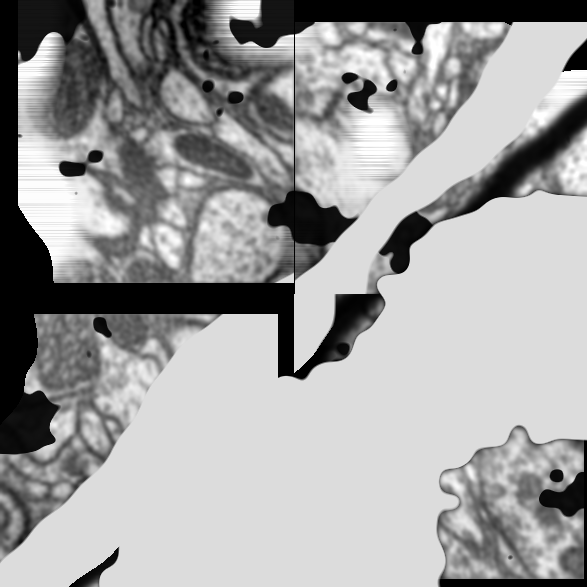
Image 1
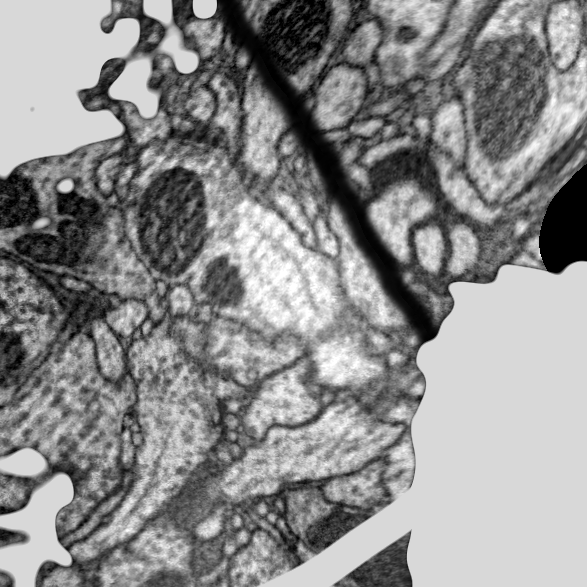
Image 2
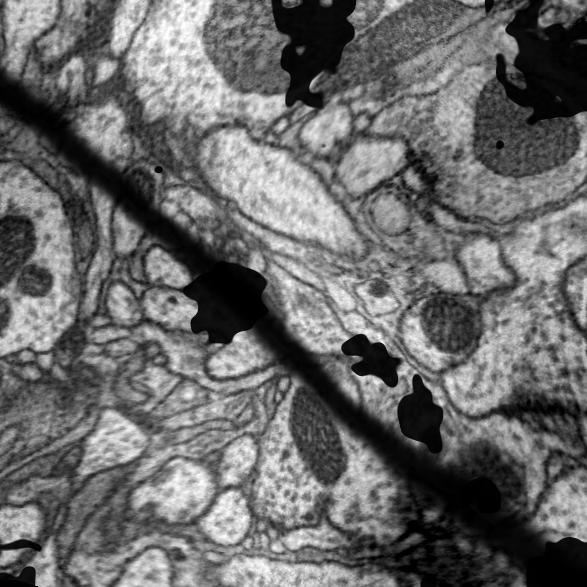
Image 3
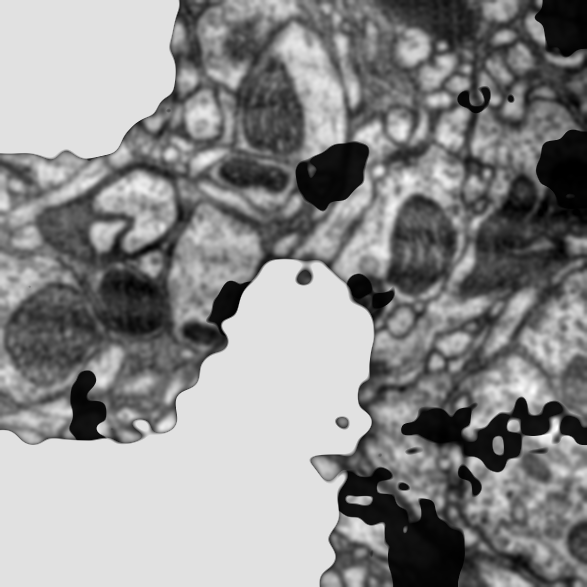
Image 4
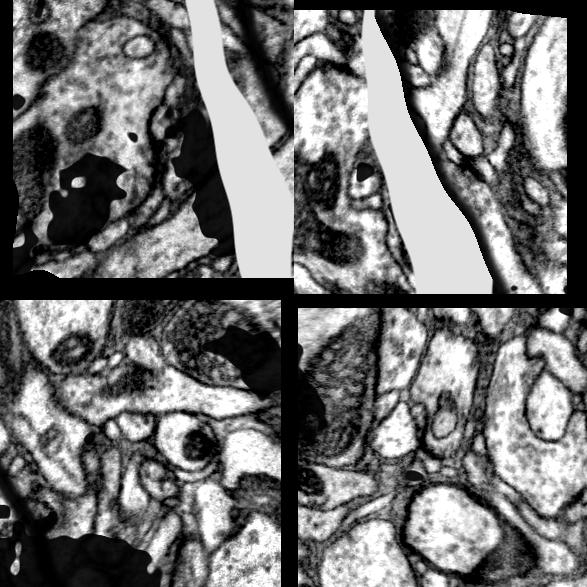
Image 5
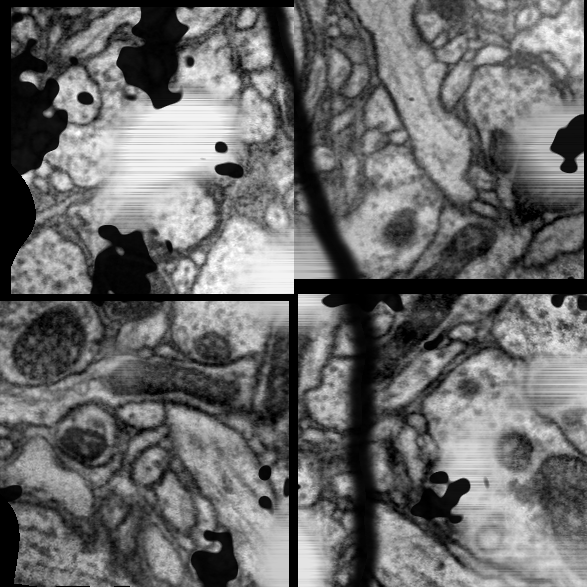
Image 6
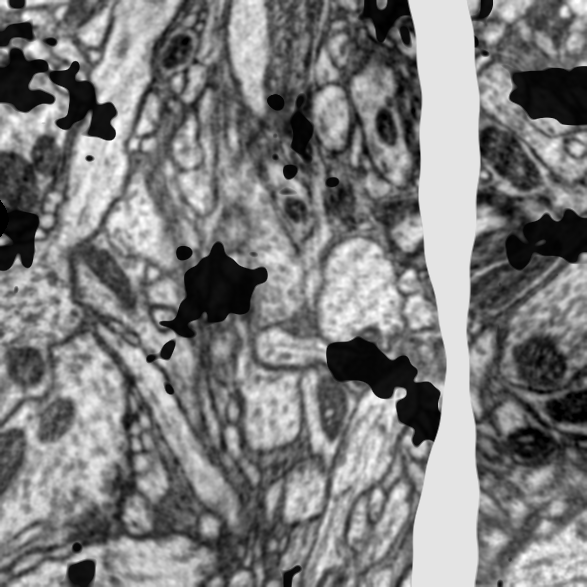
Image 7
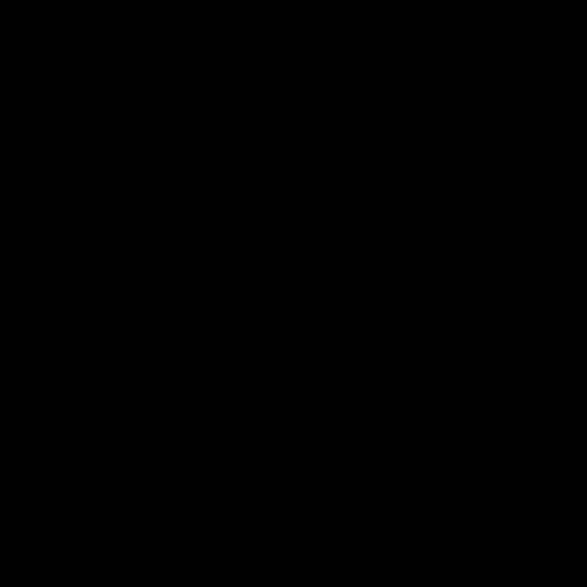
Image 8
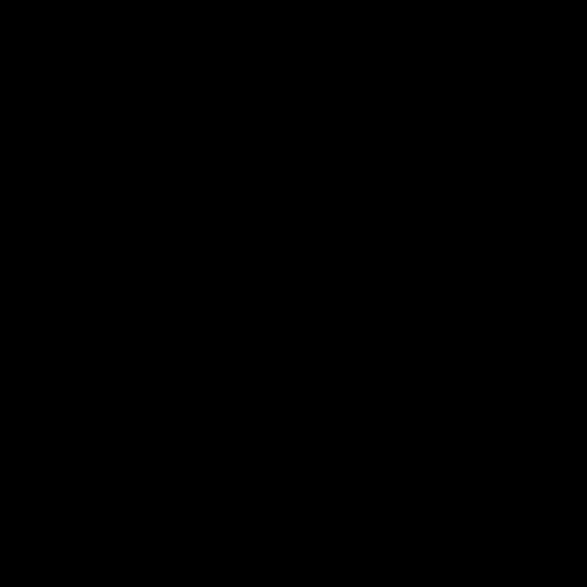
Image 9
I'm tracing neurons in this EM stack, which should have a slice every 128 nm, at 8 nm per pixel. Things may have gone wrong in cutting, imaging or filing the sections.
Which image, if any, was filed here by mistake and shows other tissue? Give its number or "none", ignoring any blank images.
3

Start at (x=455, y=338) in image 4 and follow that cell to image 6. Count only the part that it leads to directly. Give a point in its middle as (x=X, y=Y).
(x=412, y=381)

